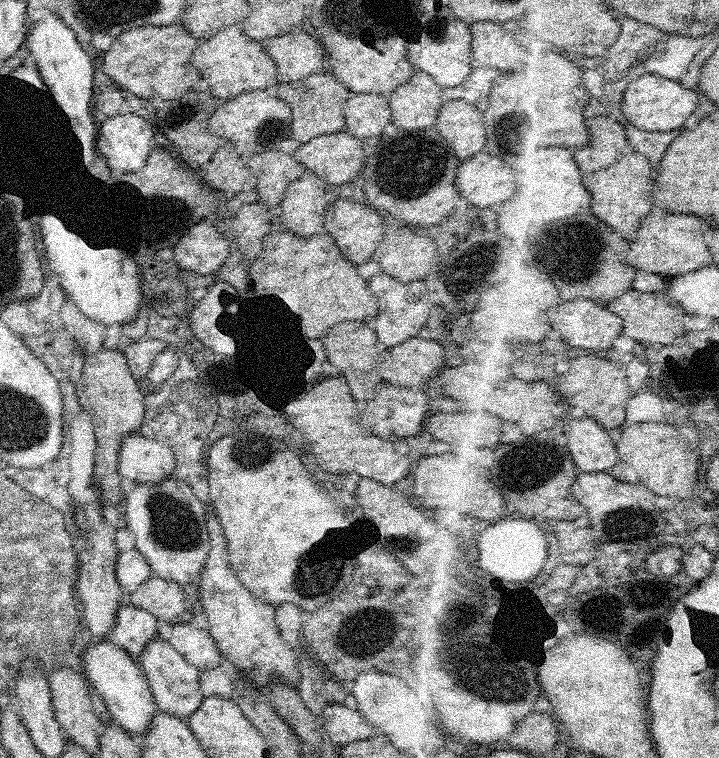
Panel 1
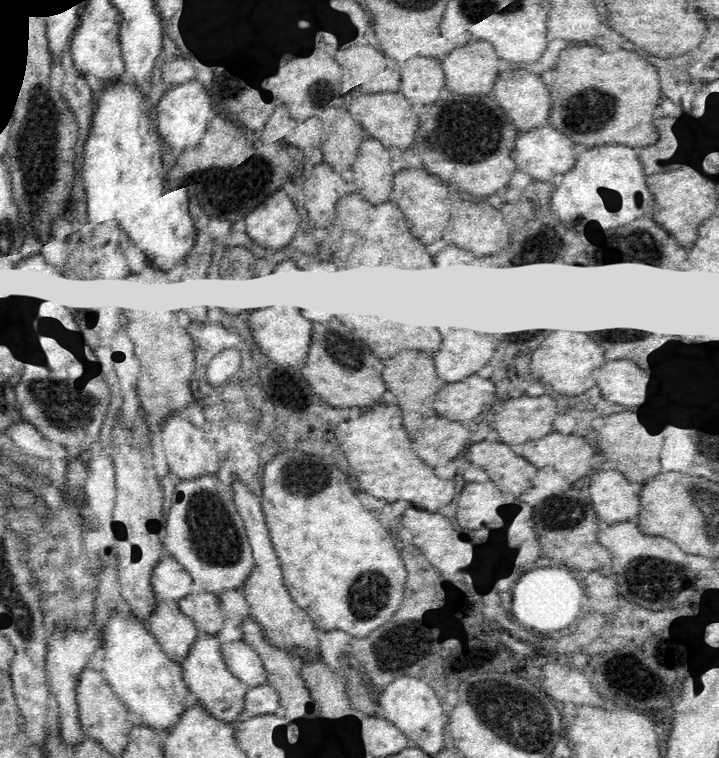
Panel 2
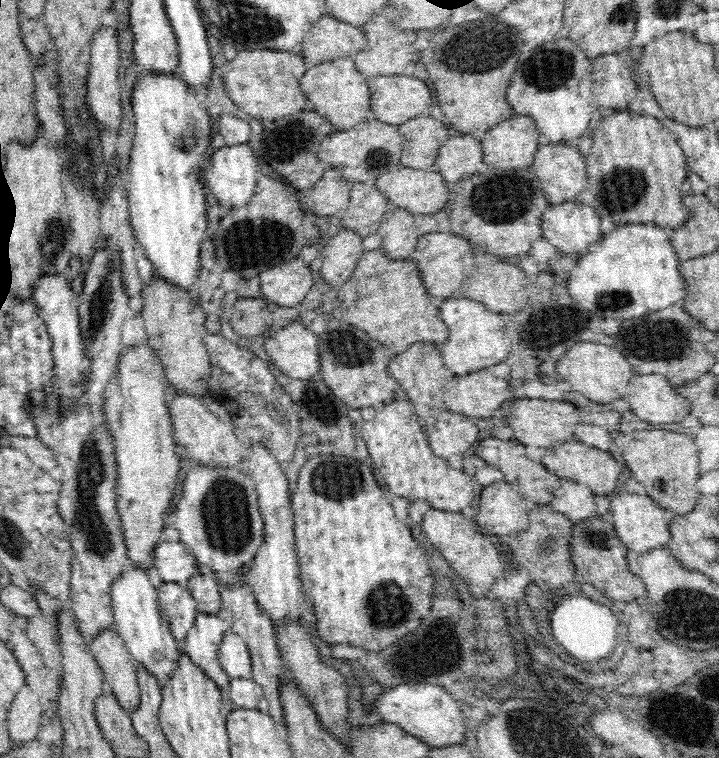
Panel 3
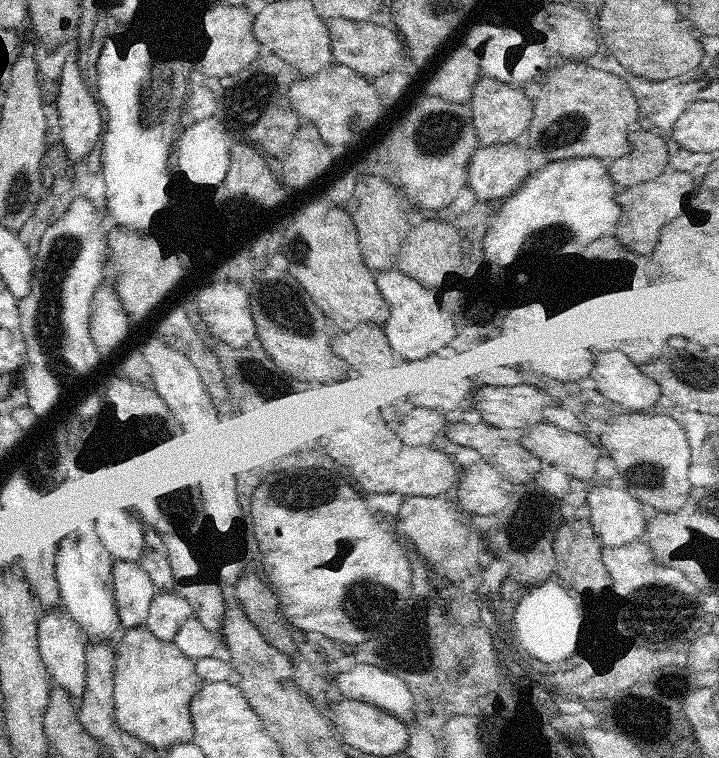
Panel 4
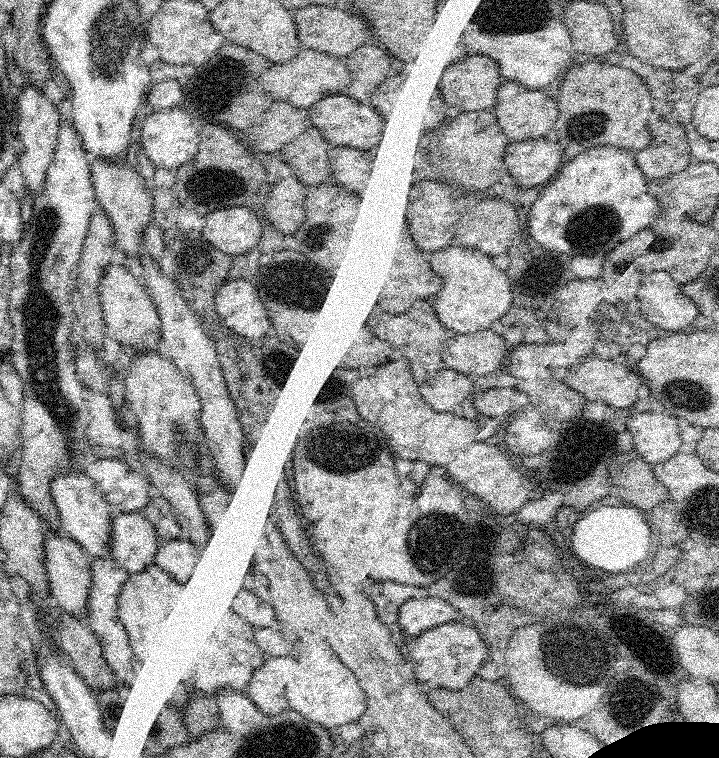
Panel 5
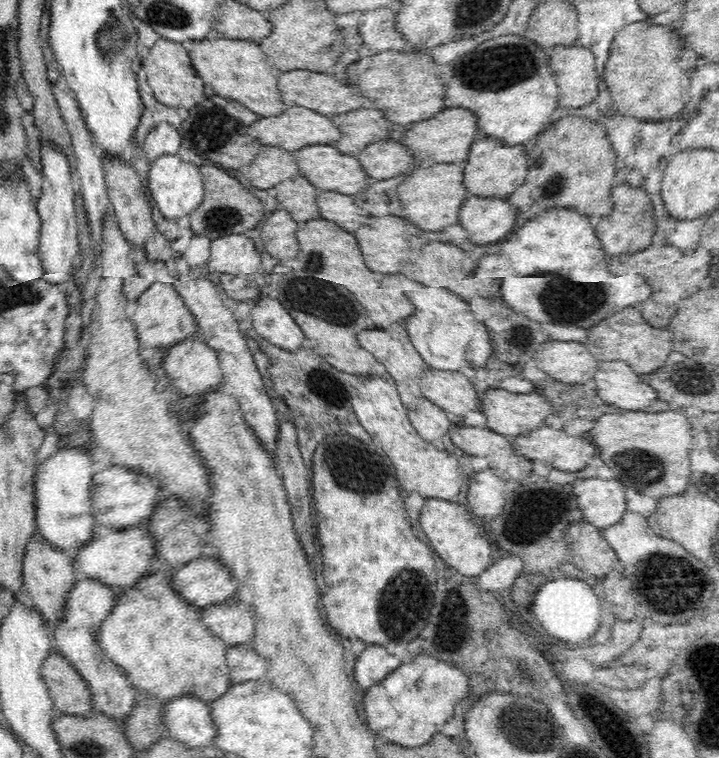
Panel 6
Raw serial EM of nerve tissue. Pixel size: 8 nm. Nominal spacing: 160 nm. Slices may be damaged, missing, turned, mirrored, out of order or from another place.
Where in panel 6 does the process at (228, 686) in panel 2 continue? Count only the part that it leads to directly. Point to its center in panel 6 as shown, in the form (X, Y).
(203, 580)

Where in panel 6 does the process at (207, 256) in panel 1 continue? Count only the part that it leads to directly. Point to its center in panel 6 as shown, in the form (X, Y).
(235, 254)

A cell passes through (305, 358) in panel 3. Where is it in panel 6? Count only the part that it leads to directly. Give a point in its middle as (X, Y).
(272, 319)

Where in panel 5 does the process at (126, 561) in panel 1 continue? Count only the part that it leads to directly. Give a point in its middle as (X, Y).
(126, 492)

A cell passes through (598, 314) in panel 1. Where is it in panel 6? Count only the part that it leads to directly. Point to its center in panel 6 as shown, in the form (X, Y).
(621, 387)

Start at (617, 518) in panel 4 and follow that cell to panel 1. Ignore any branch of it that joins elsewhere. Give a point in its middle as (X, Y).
(591, 446)

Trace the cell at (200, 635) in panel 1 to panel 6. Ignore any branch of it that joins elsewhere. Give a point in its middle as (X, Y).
(229, 619)

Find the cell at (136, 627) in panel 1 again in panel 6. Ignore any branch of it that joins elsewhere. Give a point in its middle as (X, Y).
(122, 558)

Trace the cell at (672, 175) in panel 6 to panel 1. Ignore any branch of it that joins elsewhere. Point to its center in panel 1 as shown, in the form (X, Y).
(654, 104)

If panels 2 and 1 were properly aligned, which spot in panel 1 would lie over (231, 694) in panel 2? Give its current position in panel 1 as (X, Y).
(181, 672)

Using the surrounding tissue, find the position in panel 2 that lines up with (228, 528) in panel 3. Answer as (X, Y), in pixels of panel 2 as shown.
(208, 534)

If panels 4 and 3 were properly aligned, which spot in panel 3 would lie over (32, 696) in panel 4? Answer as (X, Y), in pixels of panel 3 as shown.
(81, 673)

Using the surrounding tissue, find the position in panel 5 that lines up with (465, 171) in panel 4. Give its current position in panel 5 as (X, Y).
(511, 161)

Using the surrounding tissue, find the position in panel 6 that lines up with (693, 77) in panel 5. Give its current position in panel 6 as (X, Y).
(670, 131)

